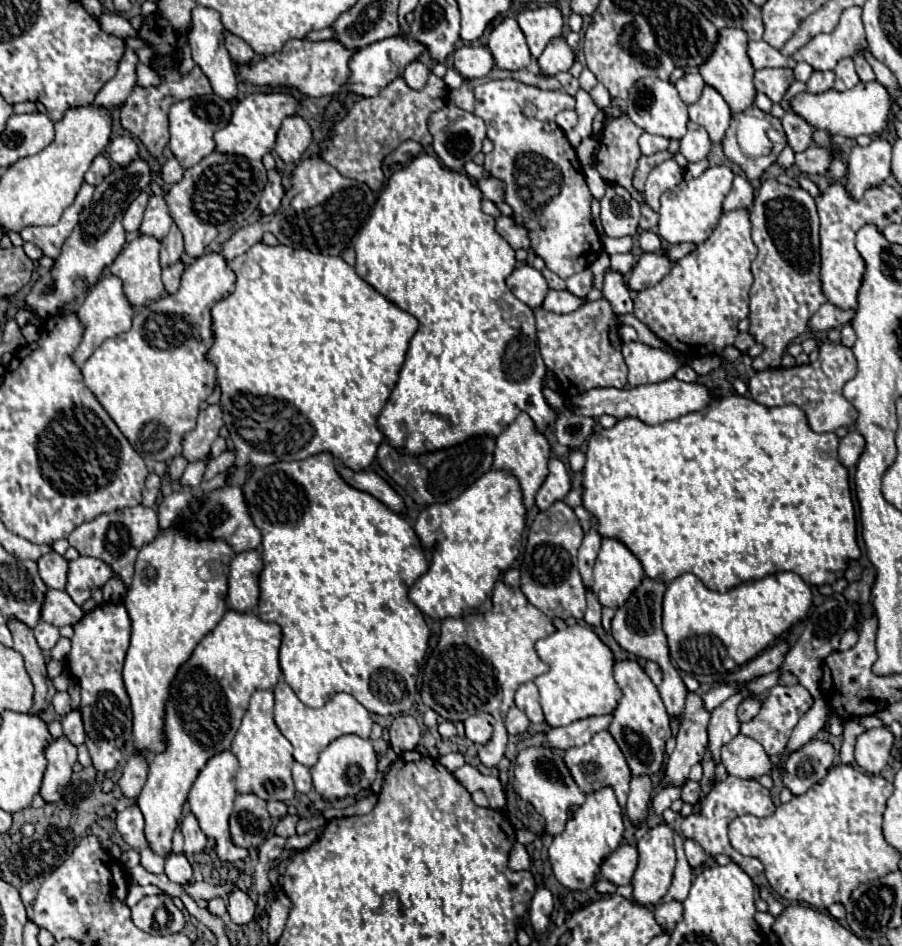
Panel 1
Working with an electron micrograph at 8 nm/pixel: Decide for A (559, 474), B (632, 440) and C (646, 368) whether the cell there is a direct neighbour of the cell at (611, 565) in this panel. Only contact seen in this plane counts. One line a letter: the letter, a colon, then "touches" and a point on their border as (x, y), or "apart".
A: apart
B: touches (628, 550)
C: apart

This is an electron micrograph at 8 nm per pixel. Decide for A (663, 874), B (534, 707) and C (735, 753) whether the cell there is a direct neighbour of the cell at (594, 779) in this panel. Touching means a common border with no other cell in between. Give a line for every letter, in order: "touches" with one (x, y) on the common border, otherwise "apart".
A: apart
B: apart
C: apart

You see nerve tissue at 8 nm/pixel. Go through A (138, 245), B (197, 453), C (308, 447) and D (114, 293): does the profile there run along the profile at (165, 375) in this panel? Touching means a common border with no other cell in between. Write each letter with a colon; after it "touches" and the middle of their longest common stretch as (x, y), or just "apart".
A: touches (150, 301)
B: touches (188, 431)
C: touches (210, 322)
D: touches (109, 338)

